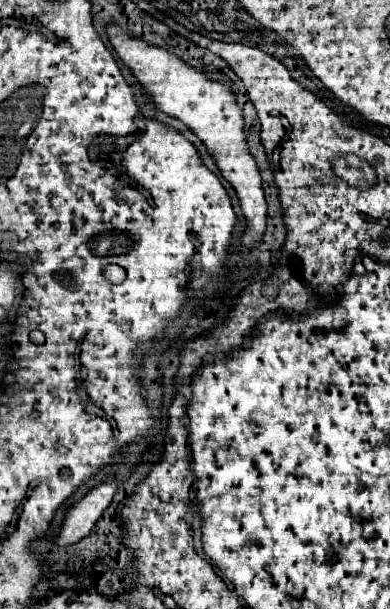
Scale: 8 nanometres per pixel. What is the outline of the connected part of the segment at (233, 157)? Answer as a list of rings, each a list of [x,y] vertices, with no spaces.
[[[108,26],[108,36],[112,40],[114,50],[122,58],[122,62],[132,70],[132,74],[140,80],[140,84],[146,88],[150,98],[154,100],[156,108],[180,118],[204,144],[208,152],[213,157],[216,165],[220,168],[222,176],[234,186],[242,212],[248,220],[246,234],[242,236],[244,246],[254,246],[254,242],[264,234],[266,230],[266,202],[264,202],[264,192],[260,184],[260,174],[256,168],[256,162],[248,154],[246,148],[246,138],[242,132],[244,120],[242,120],[242,110],[238,108],[230,88],[222,86],[220,82],[208,80],[202,72],[194,70],[174,54],[148,46],[142,40],[136,40],[130,32],[118,28],[118,26]]]

